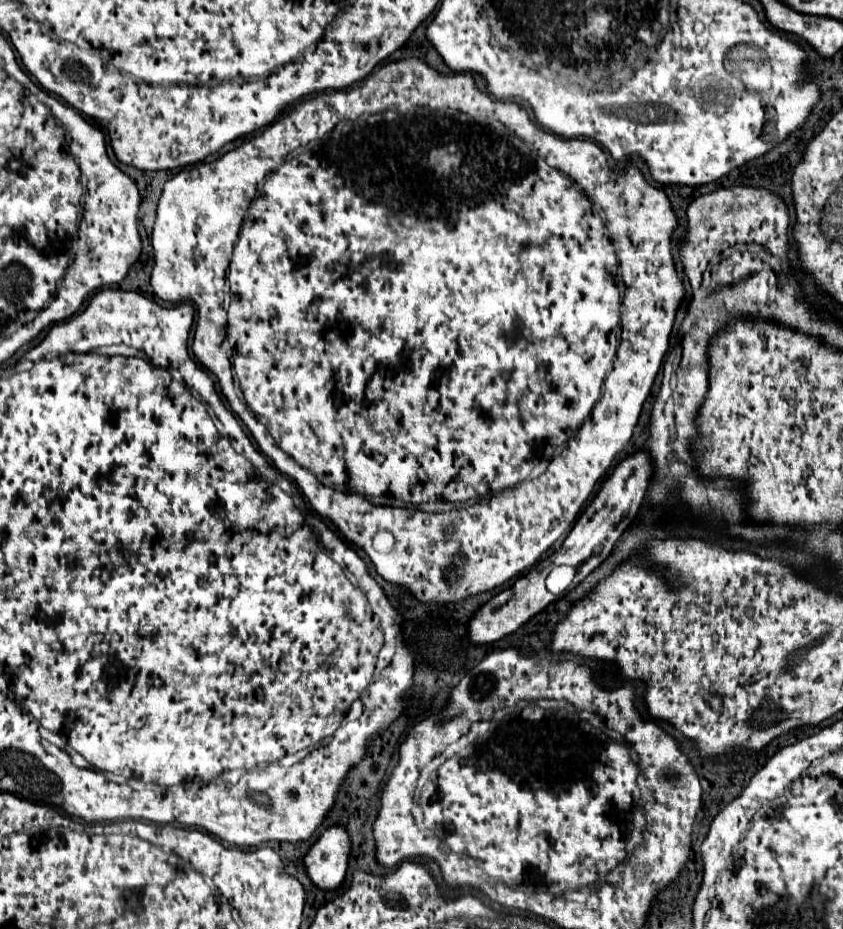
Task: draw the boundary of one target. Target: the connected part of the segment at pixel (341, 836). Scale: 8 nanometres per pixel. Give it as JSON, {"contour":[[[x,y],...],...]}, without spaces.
{"contour":[[[343,826],[327,828],[305,856],[311,880],[321,890],[335,890],[345,880],[351,842]]]}

